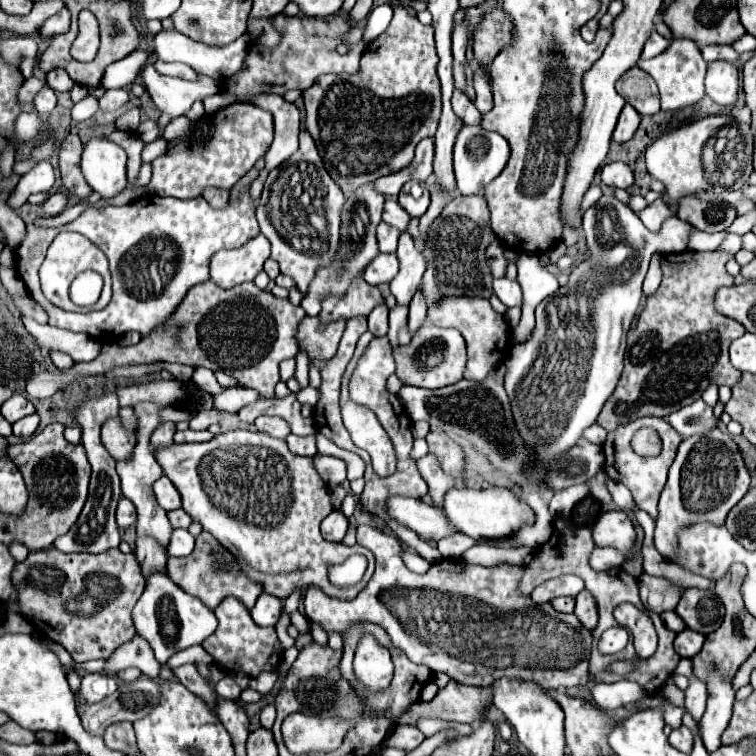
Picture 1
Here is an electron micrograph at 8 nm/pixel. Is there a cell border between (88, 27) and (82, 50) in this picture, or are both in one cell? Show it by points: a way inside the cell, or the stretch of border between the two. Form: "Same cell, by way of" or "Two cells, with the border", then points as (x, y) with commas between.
Same cell, by way of (84, 39)

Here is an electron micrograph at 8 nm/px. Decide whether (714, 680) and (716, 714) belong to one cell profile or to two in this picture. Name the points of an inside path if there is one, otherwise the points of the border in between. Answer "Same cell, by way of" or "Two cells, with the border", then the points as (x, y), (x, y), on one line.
Same cell, by way of (721, 707)

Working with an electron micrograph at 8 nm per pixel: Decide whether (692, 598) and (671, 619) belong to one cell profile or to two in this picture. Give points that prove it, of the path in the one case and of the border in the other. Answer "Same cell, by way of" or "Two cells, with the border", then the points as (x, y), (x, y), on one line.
Two cells, with the border (675, 610), (675, 613), (677, 613), (677, 615), (679, 615), (679, 617), (683, 619), (683, 621), (687, 624), (688, 628)

